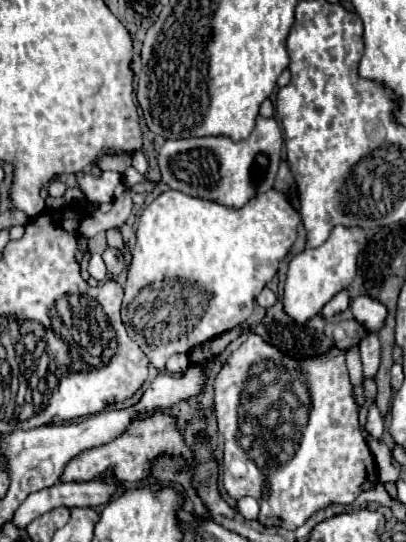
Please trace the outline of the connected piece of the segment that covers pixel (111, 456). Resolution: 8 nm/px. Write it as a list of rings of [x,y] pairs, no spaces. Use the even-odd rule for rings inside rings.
[[[163,411],[149,415],[149,417],[139,417],[133,419],[133,423],[129,425],[129,429],[115,441],[101,445],[101,447],[93,447],[87,449],[83,453],[79,453],[77,457],[73,457],[63,475],[61,481],[87,481],[93,477],[99,477],[101,473],[105,473],[109,467],[111,471],[121,479],[121,481],[141,481],[147,473],[149,473],[149,461],[161,453],[171,453],[171,455],[183,455],[187,461],[191,461],[191,451],[185,447],[177,427],[173,425],[173,419],[169,415],[165,415]]]

